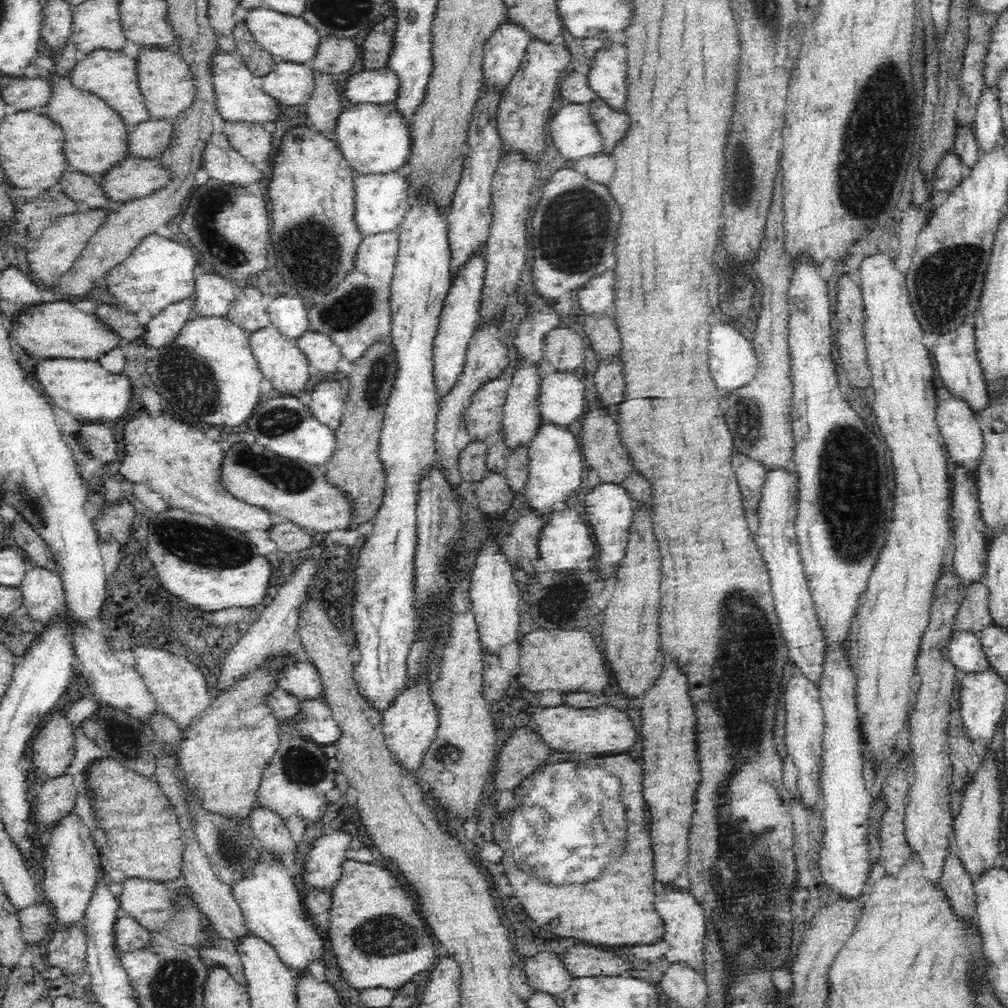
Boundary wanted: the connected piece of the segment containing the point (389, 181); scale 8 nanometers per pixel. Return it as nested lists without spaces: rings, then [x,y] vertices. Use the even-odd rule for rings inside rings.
[[[402,169],[394,172],[355,175],[355,221],[365,235],[398,229],[400,221],[410,208],[408,175]]]

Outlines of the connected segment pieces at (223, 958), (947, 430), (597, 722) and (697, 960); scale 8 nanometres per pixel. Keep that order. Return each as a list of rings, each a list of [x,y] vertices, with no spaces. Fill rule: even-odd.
[[[222,937],[216,938],[213,945],[206,948],[199,948],[198,951],[202,958],[211,958],[219,966],[228,970],[236,978],[238,983],[247,988],[243,962],[240,958],[240,953],[238,953],[238,949],[234,946],[234,942],[229,942]]]
[[[948,393],[950,398],[938,402],[936,412],[942,443],[946,444],[949,458],[956,466],[963,466],[976,475],[983,448],[979,414],[974,413],[966,399]]]
[[[610,705],[574,710],[568,706],[554,706],[543,711],[531,712],[537,733],[554,751],[564,753],[587,753],[590,755],[616,755],[628,753],[636,745],[638,732],[630,716]]]
[[[671,886],[667,891],[662,896],[662,900],[656,902],[656,910],[658,910],[658,914],[662,916],[661,919],[666,925],[663,941],[669,944],[669,951],[666,952],[665,958],[667,958],[668,963],[685,962],[694,970],[700,970],[704,966],[705,938],[710,911],[694,897],[694,893],[690,893],[690,888],[674,888]]]

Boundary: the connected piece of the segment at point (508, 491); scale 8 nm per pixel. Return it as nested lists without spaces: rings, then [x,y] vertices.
[[[487,470],[482,476],[482,480],[477,483],[475,497],[477,498],[477,507],[489,519],[504,514],[511,506],[515,491],[507,483],[503,472],[492,472]]]

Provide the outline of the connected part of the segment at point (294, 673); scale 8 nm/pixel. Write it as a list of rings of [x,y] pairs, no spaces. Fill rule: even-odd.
[[[308,660],[290,663],[280,676],[279,685],[298,698],[323,700],[324,687],[318,669]]]

